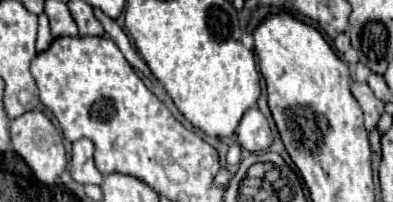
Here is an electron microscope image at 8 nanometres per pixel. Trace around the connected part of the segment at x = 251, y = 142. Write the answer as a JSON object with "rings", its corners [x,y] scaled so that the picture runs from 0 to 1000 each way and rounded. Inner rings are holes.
{"rings":[[[641,530],[636,550],[626,550],[626,569],[616,579],[616,609],[606,619],[601,678],[616,738],[641,757],[677,748],[692,718],[687,619],[656,530]]]}

